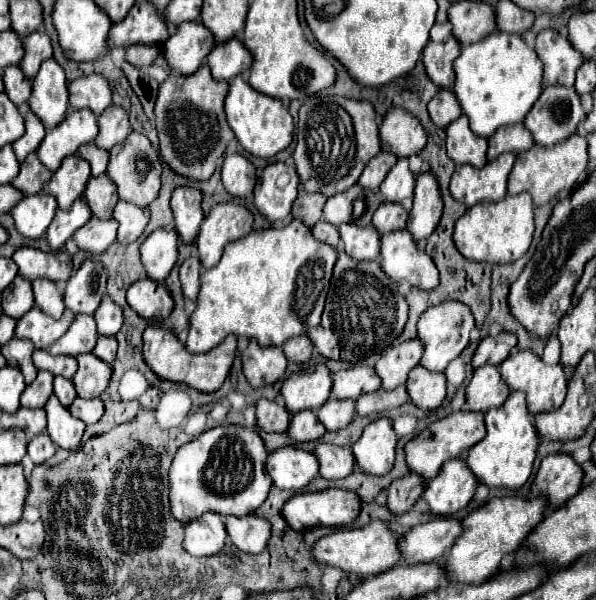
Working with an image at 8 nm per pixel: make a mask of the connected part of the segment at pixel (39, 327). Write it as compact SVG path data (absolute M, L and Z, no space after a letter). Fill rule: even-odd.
M32 307L24 317L18 319L16 337L30 339L36 349L48 349L58 337L62 337L68 325L74 321L74 313L70 309L64 311L60 319L48 317L48 313L40 313L40 309Z

